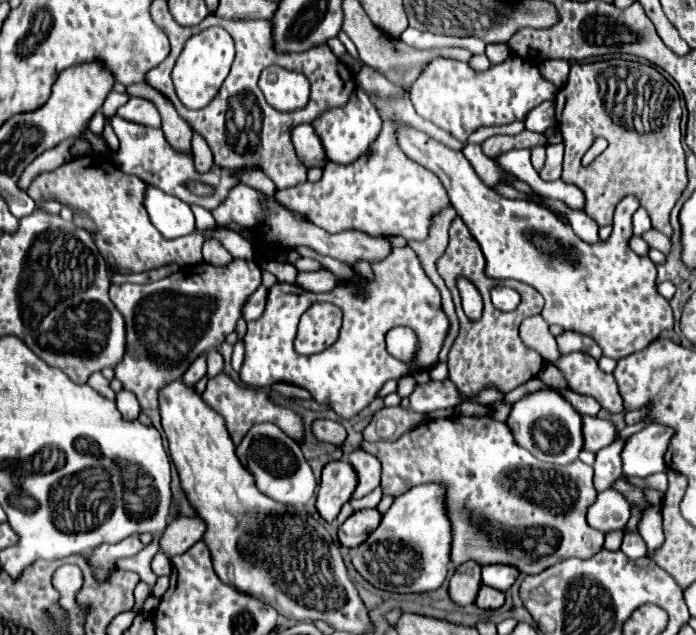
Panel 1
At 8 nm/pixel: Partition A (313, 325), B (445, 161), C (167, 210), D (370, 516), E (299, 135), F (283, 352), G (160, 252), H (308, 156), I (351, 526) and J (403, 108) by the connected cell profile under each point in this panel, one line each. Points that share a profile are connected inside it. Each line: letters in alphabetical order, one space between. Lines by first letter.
A
B
C
D I
E H
F
G
J

